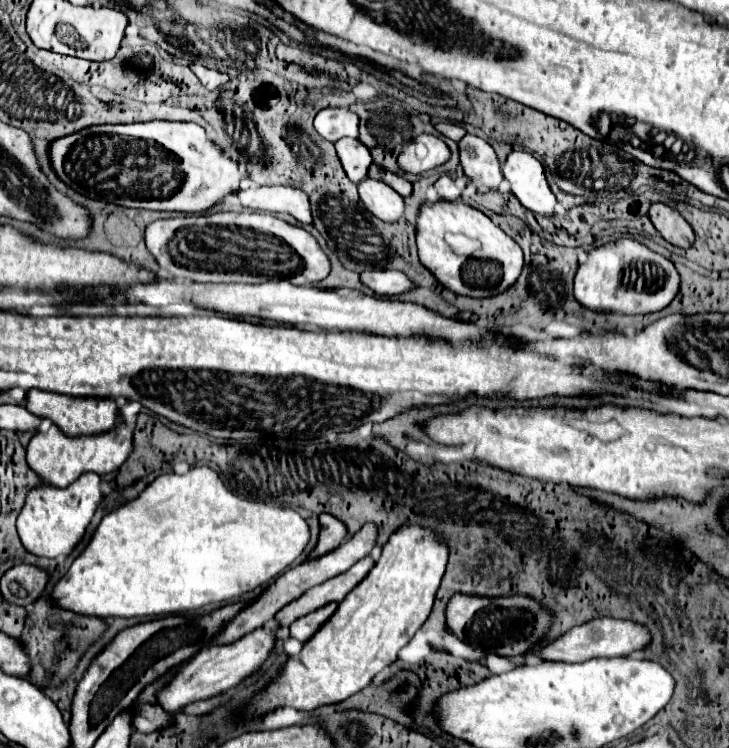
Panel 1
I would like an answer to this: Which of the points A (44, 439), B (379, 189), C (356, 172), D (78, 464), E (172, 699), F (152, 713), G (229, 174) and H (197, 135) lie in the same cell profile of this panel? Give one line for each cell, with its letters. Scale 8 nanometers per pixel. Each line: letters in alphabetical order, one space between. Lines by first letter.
A D
B
C
E
F
G H

